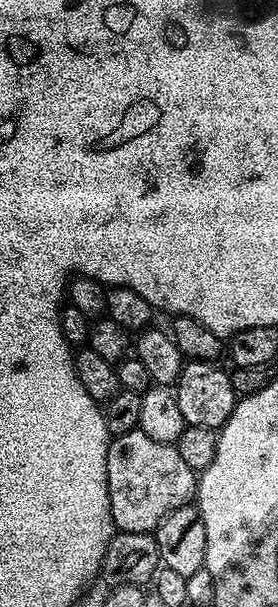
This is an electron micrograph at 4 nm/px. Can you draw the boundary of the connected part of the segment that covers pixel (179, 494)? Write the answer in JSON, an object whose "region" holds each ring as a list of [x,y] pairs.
{"region":[[[133,430],[124,435],[116,435],[107,444],[107,488],[109,489],[109,505],[111,521],[120,532],[145,534],[154,532],[155,526],[173,509],[188,506],[197,495],[197,473],[185,465],[184,458],[178,453],[176,444],[153,441],[153,437],[145,437],[141,430]]]}

